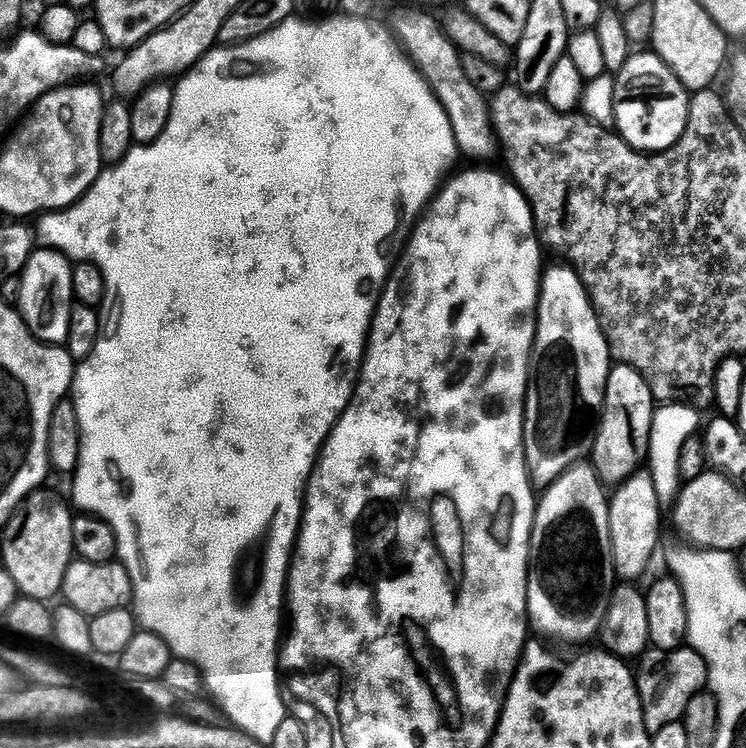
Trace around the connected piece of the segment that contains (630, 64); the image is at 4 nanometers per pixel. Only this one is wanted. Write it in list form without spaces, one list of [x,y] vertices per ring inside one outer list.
[[[655,51],[637,52],[640,53],[630,57],[621,66],[616,76],[616,89],[610,92],[615,116],[614,128],[630,147],[639,152],[664,152],[679,142],[686,130],[690,119],[690,93]]]

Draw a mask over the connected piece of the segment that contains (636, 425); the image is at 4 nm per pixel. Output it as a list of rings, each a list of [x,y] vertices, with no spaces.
[[[616,364],[613,367],[612,373],[608,376],[604,395],[604,412],[600,416],[600,429],[590,457],[596,475],[605,485],[625,484],[634,473],[645,467],[657,407],[658,402],[653,398],[646,378],[642,378],[638,370],[625,364]]]

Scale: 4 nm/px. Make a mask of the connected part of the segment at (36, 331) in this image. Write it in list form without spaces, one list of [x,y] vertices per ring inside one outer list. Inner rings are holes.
[[[37,247],[26,262],[18,277],[20,283],[20,304],[18,311],[32,335],[42,344],[67,345],[72,332],[72,270],[74,264],[68,257],[53,248]]]

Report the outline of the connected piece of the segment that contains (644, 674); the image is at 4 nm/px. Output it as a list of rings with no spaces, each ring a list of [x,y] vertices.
[[[690,646],[676,648],[673,652],[664,652],[652,648],[644,653],[639,661],[640,669],[635,669],[636,689],[642,702],[644,721],[649,732],[662,730],[662,726],[681,723],[686,714],[686,706],[698,693],[705,691],[708,684],[708,667],[698,653]]]

